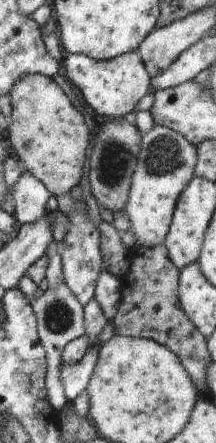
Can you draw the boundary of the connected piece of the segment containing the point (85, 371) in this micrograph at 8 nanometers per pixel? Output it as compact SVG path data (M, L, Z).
M97 340L97 343L91 345L84 357L74 365L62 362L61 376L64 384L64 393L71 403L81 392L86 390L98 359L101 343L101 341Z

